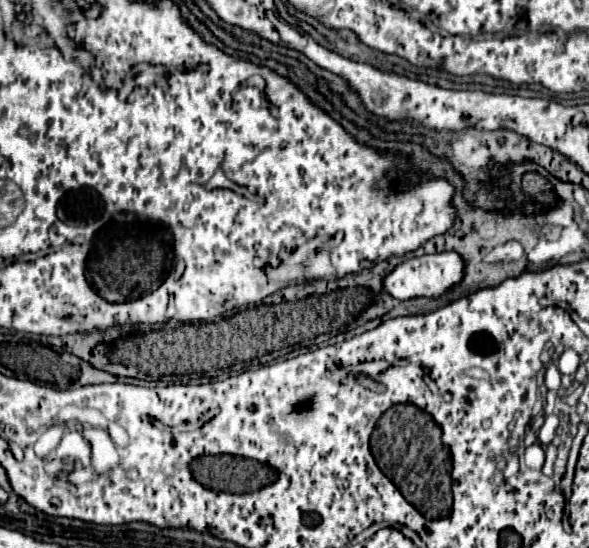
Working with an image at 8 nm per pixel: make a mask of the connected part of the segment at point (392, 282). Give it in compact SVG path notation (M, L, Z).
M440 252L440 254L424 254L424 256L404 260L402 264L398 264L392 272L388 272L382 278L382 284L384 284L384 290L398 300L423 296L437 298L446 290L450 290L452 286L456 286L462 280L462 276L464 276L464 262L462 262L460 254Z

